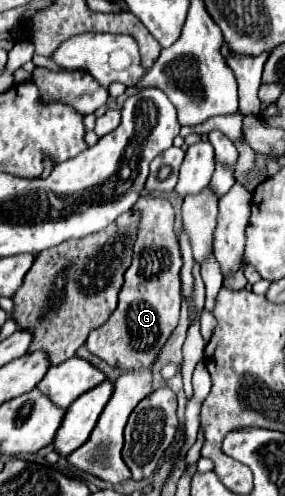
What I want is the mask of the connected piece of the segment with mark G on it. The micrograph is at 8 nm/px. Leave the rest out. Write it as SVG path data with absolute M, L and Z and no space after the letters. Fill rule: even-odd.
M141 196L131 212L141 214L141 220L133 250L133 262L125 272L117 310L87 338L87 350L93 356L101 358L111 368L121 370L141 370L155 364L177 326L181 306L179 270L183 266L183 260L177 238L173 234L175 212L169 200L161 196Z

